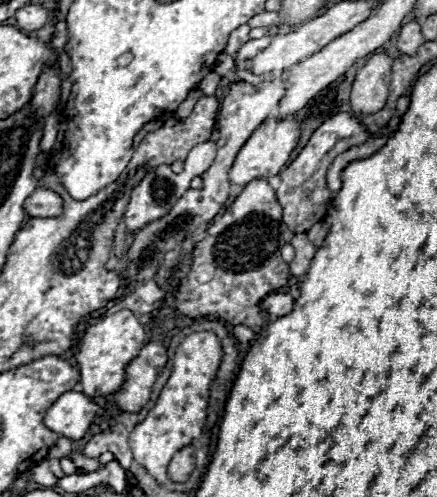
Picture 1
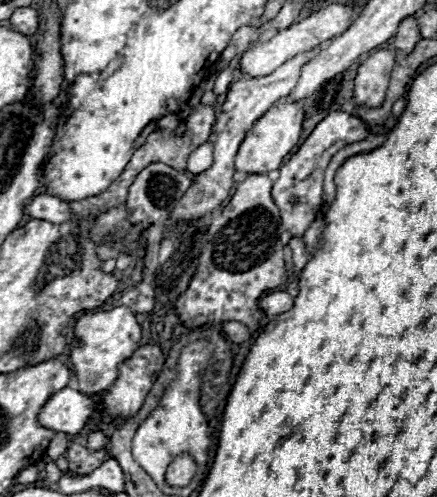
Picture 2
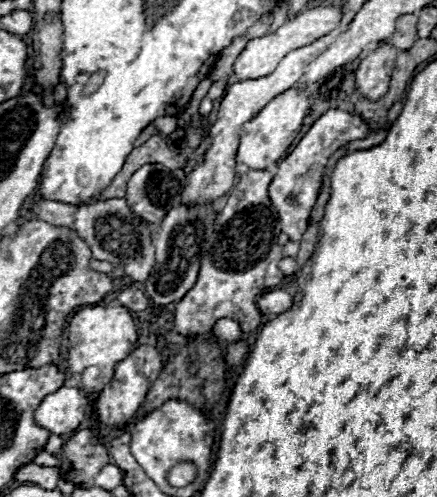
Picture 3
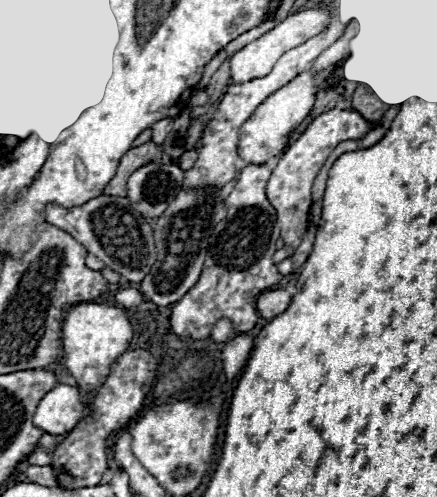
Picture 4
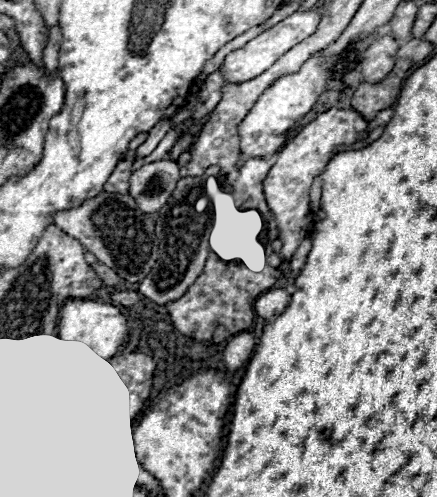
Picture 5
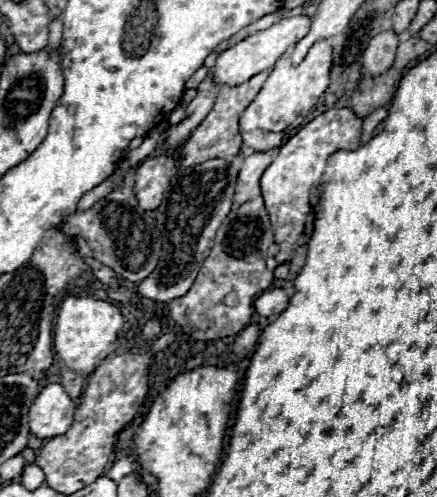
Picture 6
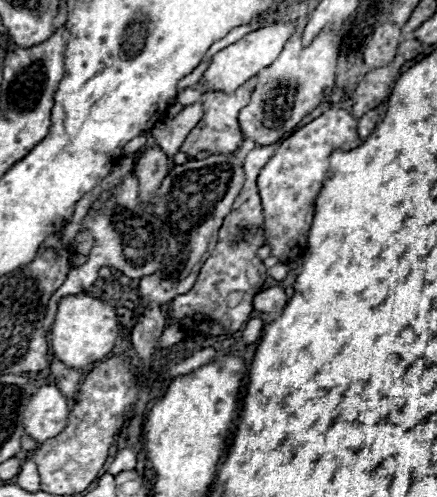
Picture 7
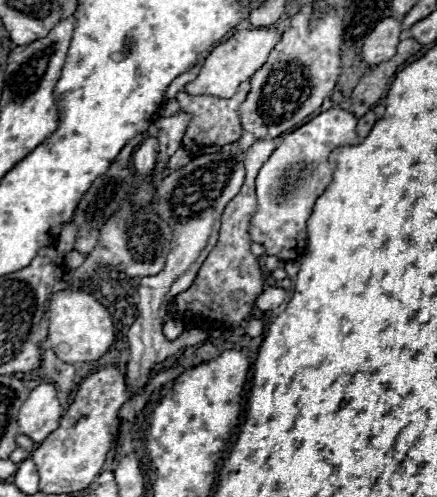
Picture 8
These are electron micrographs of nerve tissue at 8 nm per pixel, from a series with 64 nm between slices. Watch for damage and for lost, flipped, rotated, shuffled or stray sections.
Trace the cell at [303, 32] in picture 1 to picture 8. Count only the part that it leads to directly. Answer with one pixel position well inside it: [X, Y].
[222, 72]

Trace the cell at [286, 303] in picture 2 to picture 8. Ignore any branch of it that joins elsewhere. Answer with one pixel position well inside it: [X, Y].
[268, 301]

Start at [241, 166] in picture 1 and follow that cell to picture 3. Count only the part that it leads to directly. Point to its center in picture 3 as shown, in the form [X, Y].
[264, 140]

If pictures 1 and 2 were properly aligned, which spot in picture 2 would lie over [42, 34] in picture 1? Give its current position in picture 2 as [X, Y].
[42, 34]

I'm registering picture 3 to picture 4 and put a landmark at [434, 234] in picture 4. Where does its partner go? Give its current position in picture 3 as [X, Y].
[434, 234]

